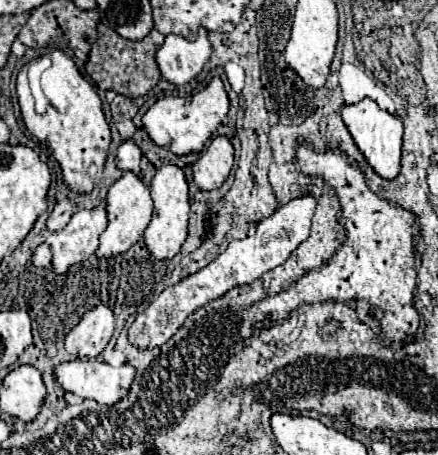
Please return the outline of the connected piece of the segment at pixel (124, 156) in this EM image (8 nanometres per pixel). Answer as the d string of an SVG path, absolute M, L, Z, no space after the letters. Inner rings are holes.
M126 140L118 146L118 154L116 154L116 166L120 170L132 170L134 174L140 176L140 158L142 158L142 152L140 148L132 142L132 140Z

